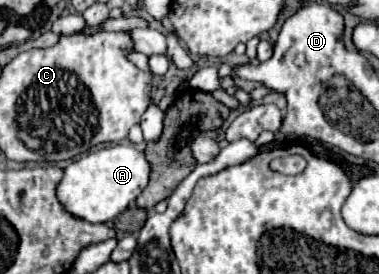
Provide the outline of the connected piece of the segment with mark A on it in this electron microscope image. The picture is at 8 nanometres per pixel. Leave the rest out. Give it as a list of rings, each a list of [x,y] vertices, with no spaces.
[[[115,144],[103,150],[91,152],[79,160],[75,160],[69,168],[65,168],[65,176],[59,184],[57,196],[67,212],[79,216],[87,222],[109,222],[121,212],[129,208],[131,202],[143,192],[149,182],[149,162],[143,152],[133,148],[131,144]]]

